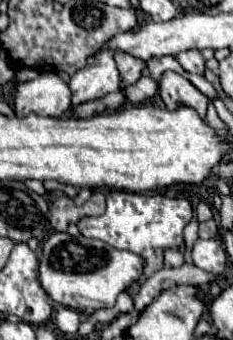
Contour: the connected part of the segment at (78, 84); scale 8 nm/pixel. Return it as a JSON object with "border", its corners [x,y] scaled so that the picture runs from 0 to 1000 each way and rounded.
{"border":[[[429,153],[378,171],[378,188],[292,235],[292,253],[309,265],[309,318],[498,271],[515,259],[515,218],[481,153]]]}

